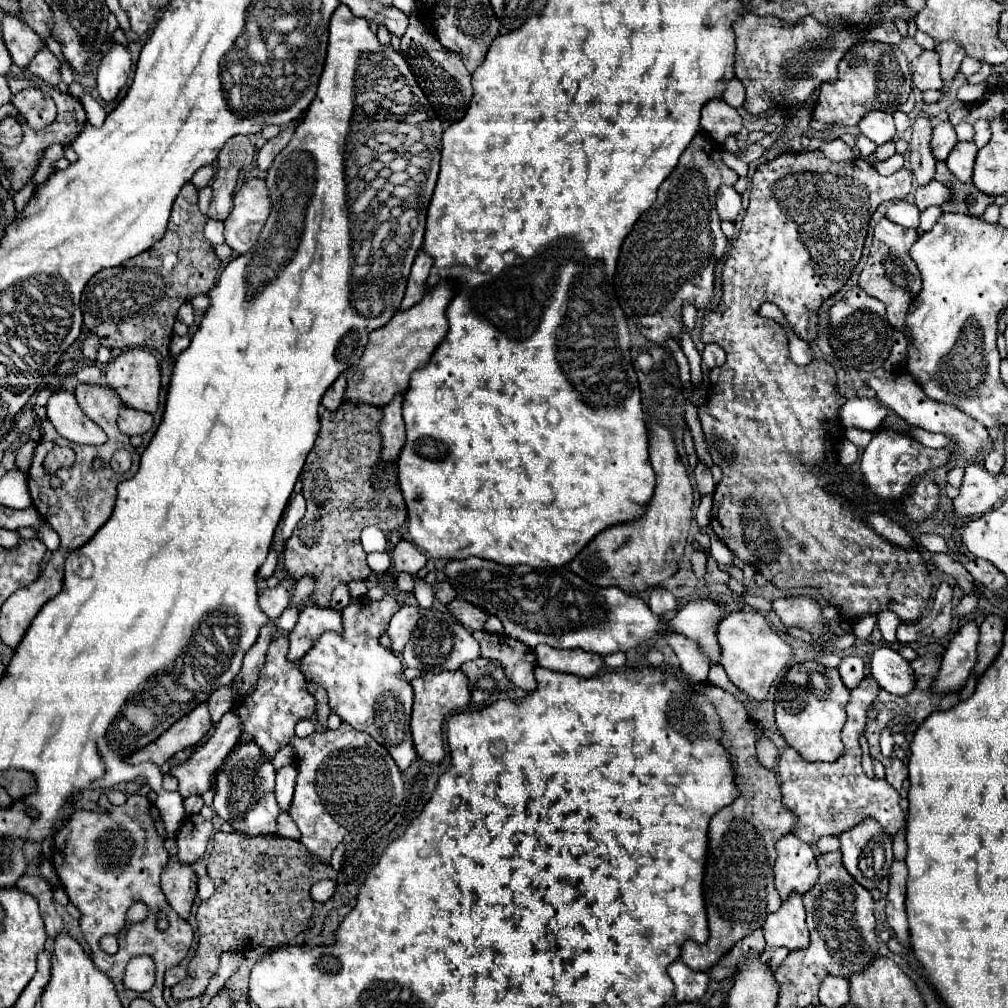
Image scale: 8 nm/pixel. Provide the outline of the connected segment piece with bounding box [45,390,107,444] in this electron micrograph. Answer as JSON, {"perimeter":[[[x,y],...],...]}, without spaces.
{"perimeter":[[[55,390],[47,402],[47,418],[55,430],[77,444],[103,444],[107,440],[105,432],[97,428],[79,408],[75,396],[65,390]]]}

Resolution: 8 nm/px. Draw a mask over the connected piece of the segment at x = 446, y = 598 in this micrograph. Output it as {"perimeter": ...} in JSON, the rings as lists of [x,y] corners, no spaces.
{"perimeter":[[[447,580],[439,582],[439,584],[437,584],[437,588],[435,588],[435,596],[437,596],[437,600],[439,600],[441,604],[449,604],[449,602],[455,598],[453,586],[451,586]]]}

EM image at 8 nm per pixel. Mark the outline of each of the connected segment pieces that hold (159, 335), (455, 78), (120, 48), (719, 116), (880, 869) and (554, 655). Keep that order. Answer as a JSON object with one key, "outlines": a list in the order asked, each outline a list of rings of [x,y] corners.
{"outlines":[[[[187,182],[177,200],[173,202],[171,218],[165,236],[161,242],[157,242],[147,252],[137,254],[135,258],[123,262],[121,266],[101,270],[95,274],[89,284],[85,286],[85,292],[81,296],[81,310],[83,310],[83,324],[87,330],[95,332],[101,338],[101,346],[107,346],[111,350],[115,348],[131,348],[131,346],[143,346],[157,350],[163,358],[169,356],[169,342],[173,334],[173,324],[177,318],[177,310],[181,304],[189,302],[197,294],[207,294],[209,288],[215,286],[219,260],[213,252],[213,246],[203,236],[203,226],[207,222],[207,216],[199,212],[197,208],[197,188]]],[[[413,12],[409,16],[409,28],[405,32],[405,36],[401,38],[401,54],[405,56],[407,64],[411,66],[419,86],[423,88],[423,92],[427,94],[431,106],[435,108],[443,128],[449,128],[453,122],[461,120],[467,112],[467,106],[471,102],[473,96],[473,86],[471,86],[471,74],[467,72],[463,60],[449,52],[447,48],[441,46],[441,42],[437,40],[437,36],[433,36],[433,30],[429,28],[429,22],[421,12]]],[[[113,42],[97,68],[97,92],[103,100],[113,100],[131,74],[131,54],[123,44]]],[[[715,98],[701,110],[701,128],[717,142],[723,142],[729,134],[741,132],[741,116],[725,100]]],[[[861,820],[857,828],[843,832],[839,840],[843,852],[843,866],[867,890],[875,888],[883,878],[889,876],[889,866],[893,862],[893,848],[891,848],[891,836],[881,828],[881,824],[877,824],[875,820]]],[[[539,644],[533,648],[537,654],[537,664],[545,666],[549,670],[577,674],[581,678],[591,678],[599,674],[603,668],[603,656],[597,656],[595,652],[581,652],[581,650],[557,650],[549,648],[547,644]]]]}

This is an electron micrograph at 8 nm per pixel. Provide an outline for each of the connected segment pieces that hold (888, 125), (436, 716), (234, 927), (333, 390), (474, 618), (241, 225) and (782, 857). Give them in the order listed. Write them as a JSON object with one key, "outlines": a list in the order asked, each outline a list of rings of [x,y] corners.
{"outlines":[[[[869,112],[859,122],[859,130],[863,136],[873,140],[875,144],[883,144],[887,140],[893,140],[893,136],[895,136],[893,116],[889,112]]],[[[461,670],[455,672],[439,672],[439,674],[423,674],[415,680],[411,680],[411,686],[415,690],[415,702],[413,702],[413,716],[411,716],[411,734],[415,742],[415,750],[419,758],[439,764],[445,758],[443,748],[443,722],[447,716],[465,710],[471,702],[469,692],[469,680]]],[[[217,832],[213,836],[207,874],[215,884],[215,892],[209,900],[201,902],[197,910],[199,942],[189,962],[189,978],[171,988],[177,1002],[195,998],[207,988],[209,978],[217,972],[219,956],[225,950],[235,948],[235,952],[245,952],[245,948],[249,950],[251,946],[275,948],[293,940],[307,928],[313,914],[309,888],[319,880],[337,878],[331,866],[313,864],[300,841],[276,834],[250,837],[241,832]]],[[[337,378],[333,382],[333,386],[329,386],[329,390],[323,394],[323,406],[327,410],[337,410],[339,404],[343,402],[343,394],[345,394],[345,378]]],[[[455,598],[449,606],[449,612],[453,616],[457,616],[457,620],[461,620],[461,624],[467,628],[467,630],[483,630],[485,622],[487,622],[487,616],[485,612],[481,612],[481,608],[477,608],[475,604],[469,604],[467,600],[461,600],[461,598]]],[[[253,178],[241,186],[233,198],[233,210],[225,220],[225,244],[235,254],[245,254],[257,242],[257,236],[271,214],[265,180]]],[[[791,832],[777,840],[777,860],[775,860],[775,886],[781,900],[791,892],[805,894],[817,882],[817,862],[813,846],[797,840]]]]}

